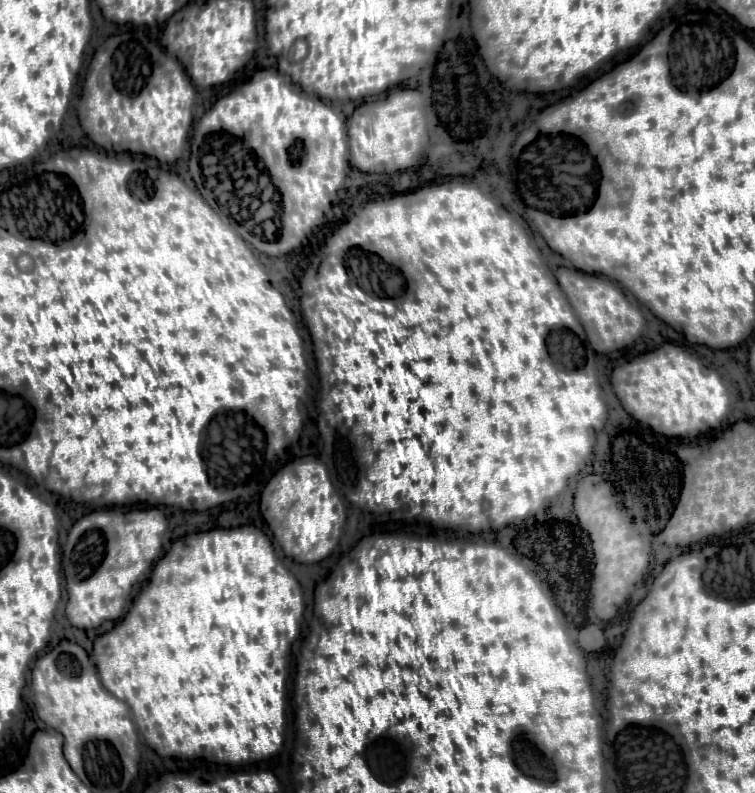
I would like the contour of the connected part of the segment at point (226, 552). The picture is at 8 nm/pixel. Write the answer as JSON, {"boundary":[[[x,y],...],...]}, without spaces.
{"boundary":[[[252,524],[238,528],[214,528],[208,532],[194,532],[178,538],[172,548],[158,560],[154,566],[148,586],[136,596],[128,616],[122,622],[116,622],[110,632],[98,636],[94,640],[94,662],[102,680],[102,686],[114,694],[118,700],[124,700],[134,714],[134,722],[138,726],[139,738],[156,750],[160,756],[170,758],[206,758],[216,764],[228,766],[246,766],[260,762],[264,758],[280,752],[284,742],[285,706],[286,706],[286,654],[300,634],[300,620],[304,612],[302,590],[290,570],[276,558],[274,546],[270,538]]]}

